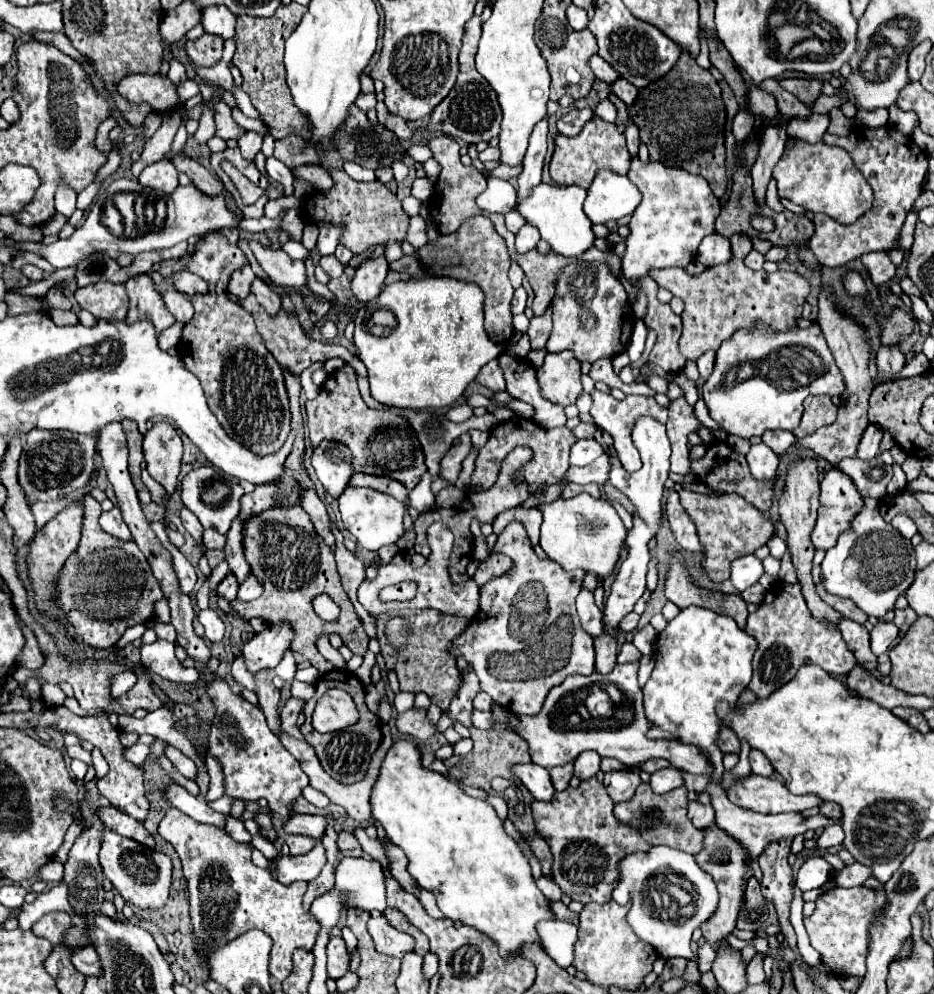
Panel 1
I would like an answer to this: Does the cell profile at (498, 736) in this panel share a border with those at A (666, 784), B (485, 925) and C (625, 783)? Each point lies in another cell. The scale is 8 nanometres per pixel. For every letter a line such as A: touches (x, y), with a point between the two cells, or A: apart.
A: apart
B: touches (453, 778)
C: apart

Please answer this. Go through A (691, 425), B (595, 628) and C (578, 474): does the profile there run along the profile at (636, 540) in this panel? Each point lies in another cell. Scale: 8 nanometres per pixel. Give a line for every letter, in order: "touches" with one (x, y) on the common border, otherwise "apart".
A: touches (670, 446)
B: touches (602, 619)
C: touches (610, 469)

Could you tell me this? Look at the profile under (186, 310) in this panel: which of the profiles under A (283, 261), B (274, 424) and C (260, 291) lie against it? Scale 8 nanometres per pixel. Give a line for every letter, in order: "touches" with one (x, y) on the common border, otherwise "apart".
A: apart
B: touches (193, 309)
C: apart

